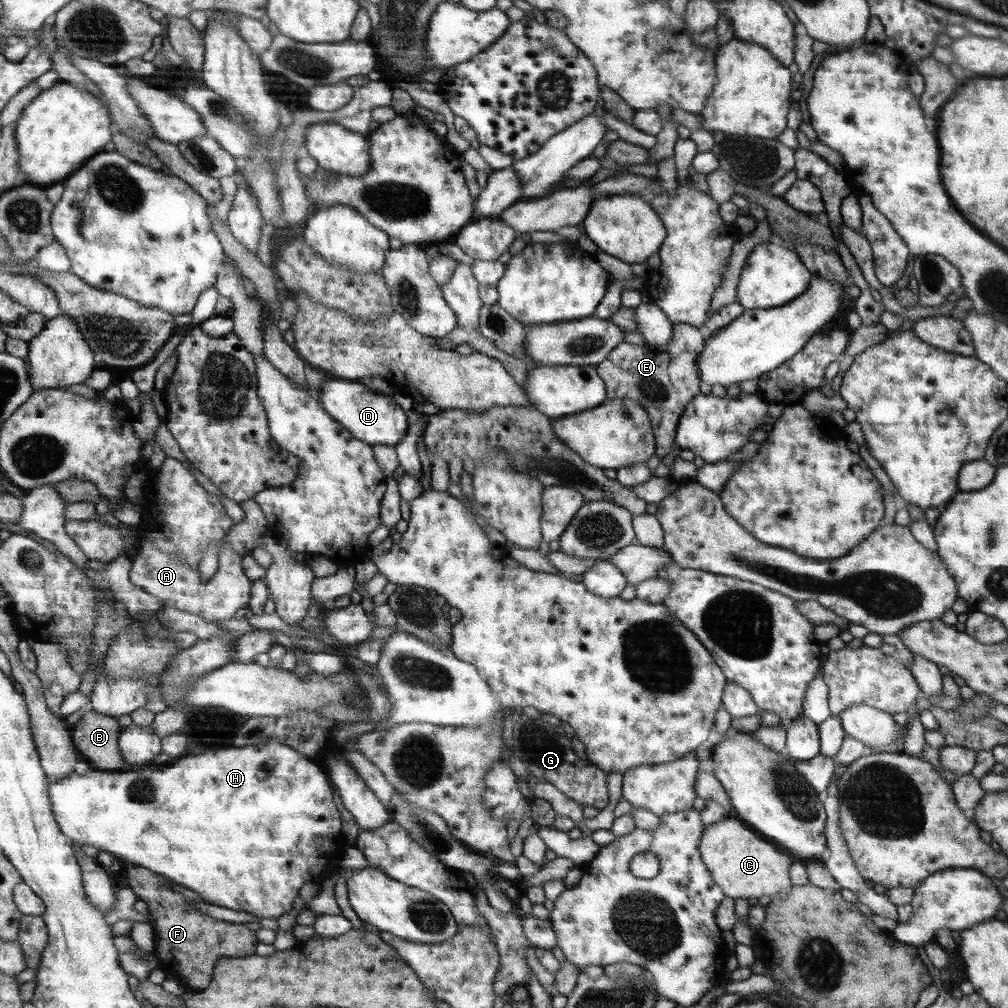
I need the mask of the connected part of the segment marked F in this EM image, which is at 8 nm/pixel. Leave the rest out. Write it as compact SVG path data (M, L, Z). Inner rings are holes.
M125 864L128 874L128 885L138 899L146 902L152 915L155 934L155 955L159 960L159 968L167 976L174 975L185 985L186 990L199 993L208 988L214 978L215 967L221 958L242 958L252 956L256 952L259 940L256 934L243 923L229 923L195 907L182 893L170 887L172 882L160 873L142 865Z

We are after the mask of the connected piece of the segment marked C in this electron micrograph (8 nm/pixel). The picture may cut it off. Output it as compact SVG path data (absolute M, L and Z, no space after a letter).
M732 814L727 819L706 826L699 844L704 864L711 871L716 884L723 888L730 898L760 898L761 896L785 897L790 892L788 868L798 862L792 854L782 854L780 850L768 842L764 842L758 834L754 834L749 826L744 826L740 818Z

